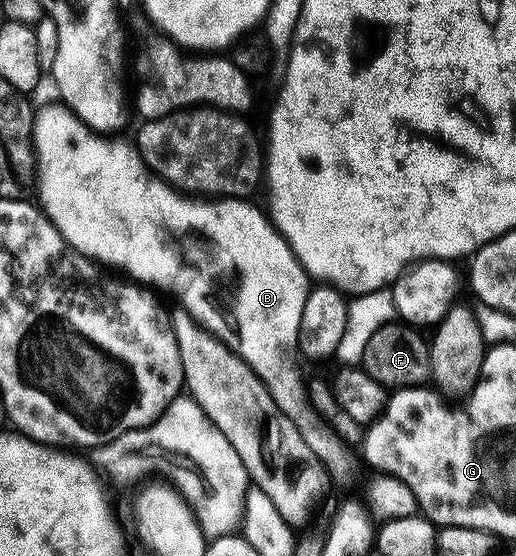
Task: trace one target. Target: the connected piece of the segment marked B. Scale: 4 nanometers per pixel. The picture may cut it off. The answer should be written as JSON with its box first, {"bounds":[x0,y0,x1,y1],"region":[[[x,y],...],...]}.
{"bounds":[35,105,352,482],"region":[[[65,105],[58,106],[38,108],[35,111],[37,199],[41,204],[43,214],[49,217],[49,221],[53,221],[53,225],[59,230],[65,242],[74,251],[81,252],[85,258],[96,260],[108,268],[116,267],[119,270],[116,272],[122,273],[124,276],[130,277],[134,282],[146,285],[148,288],[168,287],[169,290],[175,291],[176,295],[183,301],[181,303],[182,308],[190,312],[199,323],[202,323],[207,331],[213,332],[222,343],[227,344],[236,355],[242,357],[253,369],[253,373],[257,373],[257,377],[263,382],[265,389],[269,389],[269,397],[273,397],[277,409],[281,409],[281,413],[285,413],[285,417],[289,417],[289,421],[293,421],[293,425],[297,425],[297,433],[301,433],[301,438],[305,440],[305,445],[309,445],[311,452],[320,459],[323,463],[323,468],[331,472],[333,479],[335,477],[337,482],[345,482],[347,474],[351,471],[352,448],[339,438],[334,426],[311,406],[311,400],[308,398],[308,384],[305,380],[303,381],[303,375],[299,372],[298,365],[295,364],[295,351],[297,355],[297,348],[299,347],[301,313],[305,313],[305,301],[307,300],[307,294],[311,292],[312,284],[309,282],[307,270],[299,264],[297,257],[291,252],[291,246],[285,242],[279,230],[275,228],[274,223],[271,222],[264,212],[262,215],[257,208],[250,207],[247,204],[248,200],[246,198],[225,199],[221,197],[216,201],[194,201],[192,198],[184,197],[175,191],[174,188],[151,174],[151,170],[143,164],[143,158],[139,155],[138,150],[130,142],[127,142],[128,144],[113,143],[109,140],[112,138],[104,137],[102,134],[86,127]]]}

